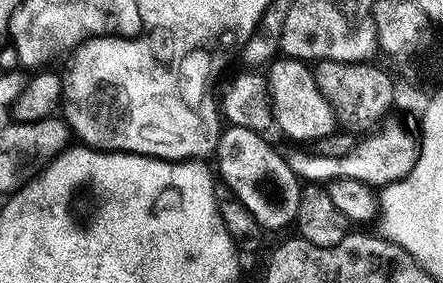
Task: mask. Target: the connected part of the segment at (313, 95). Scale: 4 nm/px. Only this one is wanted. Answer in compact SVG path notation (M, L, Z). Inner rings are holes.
M280 57L267 68L268 93L271 95L272 113L275 117L275 126L282 134L292 139L301 139L304 145L311 144L317 139L326 137L331 131L337 130L338 124L326 97L322 97L322 89L318 89L318 81L314 81L312 67L305 60Z

